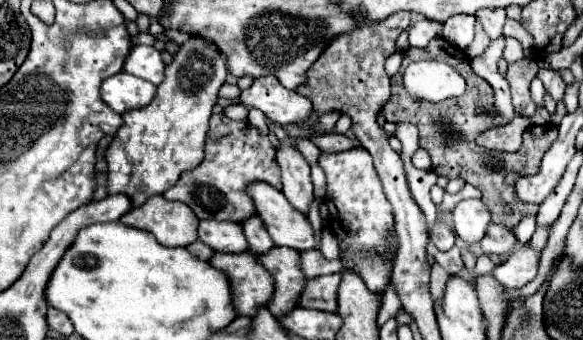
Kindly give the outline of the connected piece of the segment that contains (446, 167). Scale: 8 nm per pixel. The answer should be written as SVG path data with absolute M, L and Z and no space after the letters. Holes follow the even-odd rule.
M442 37L430 41L430 45L426 49L406 49L404 51L404 61L402 61L402 69L390 79L392 81L392 97L388 101L388 105L382 107L382 115L386 117L386 121L408 121L414 123L418 127L418 145L424 147L430 157L432 157L432 169L436 171L436 175L448 177L448 179L464 179L466 183L478 187L482 191L482 201L486 203L486 207L492 213L492 221L498 223L502 221L504 227L514 229L518 223L518 197L514 191L514 183L516 177L526 177L526 175L534 175L540 169L540 161L542 155L546 153L546 149L552 145L552 141L556 141L558 137L558 127L554 123L546 123L546 125L530 125L524 135L522 135L522 147L516 153L504 153L504 151L490 151L484 147L478 147L474 141L480 133L492 129L494 125L502 125L502 119L494 107L494 91L492 87L478 77L472 69L470 69L470 59L464 51L456 49L452 43L444 41ZM410 57L418 57L418 59L436 59L436 61L444 61L450 67L454 67L464 79L466 79L466 93L462 97L450 97L438 103L430 103L430 101L414 101L408 91L404 89L402 83L402 71L408 67ZM506 205L512 209L512 215L506 217L504 209Z

